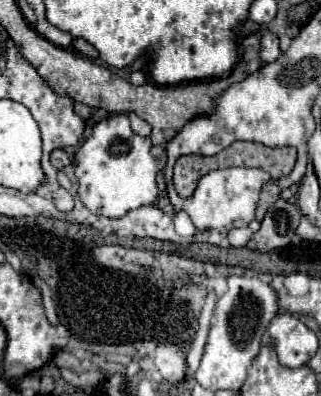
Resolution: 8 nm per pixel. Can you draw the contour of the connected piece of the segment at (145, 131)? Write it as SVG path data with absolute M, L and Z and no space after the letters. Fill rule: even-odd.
M135 113L129 115L129 121L131 121L131 127L135 129L135 133L139 133L141 137L149 137L151 135L151 125L147 121L143 121L141 117L137 117Z

